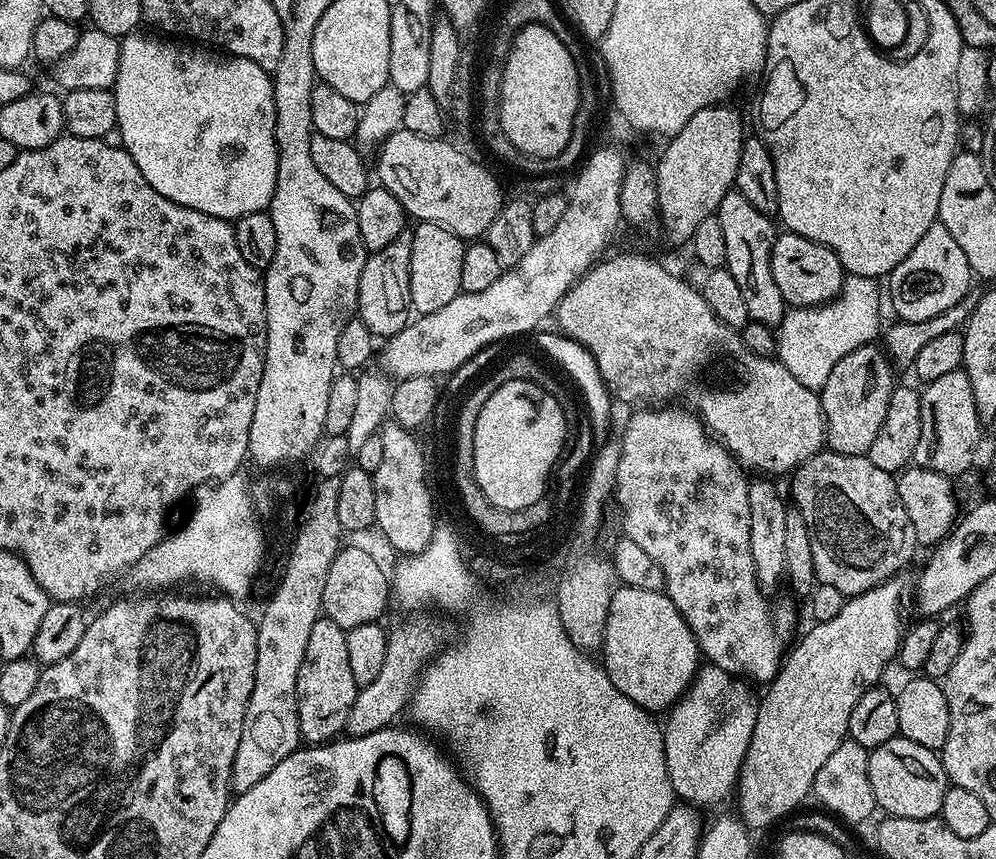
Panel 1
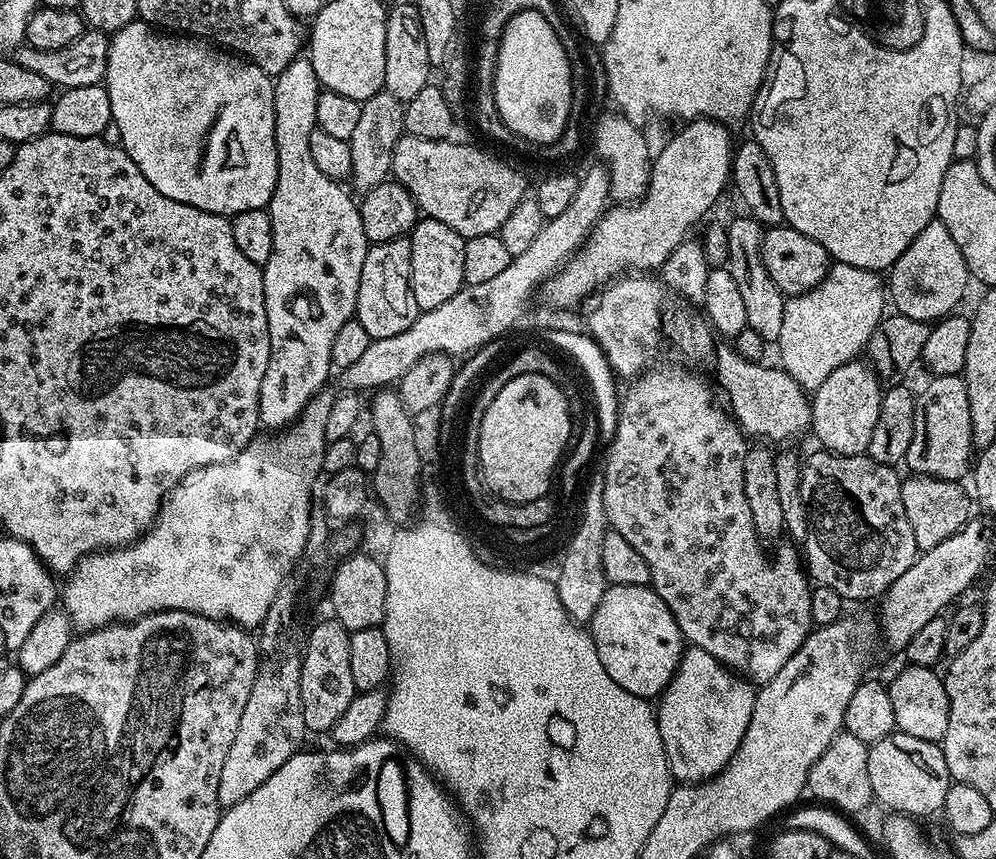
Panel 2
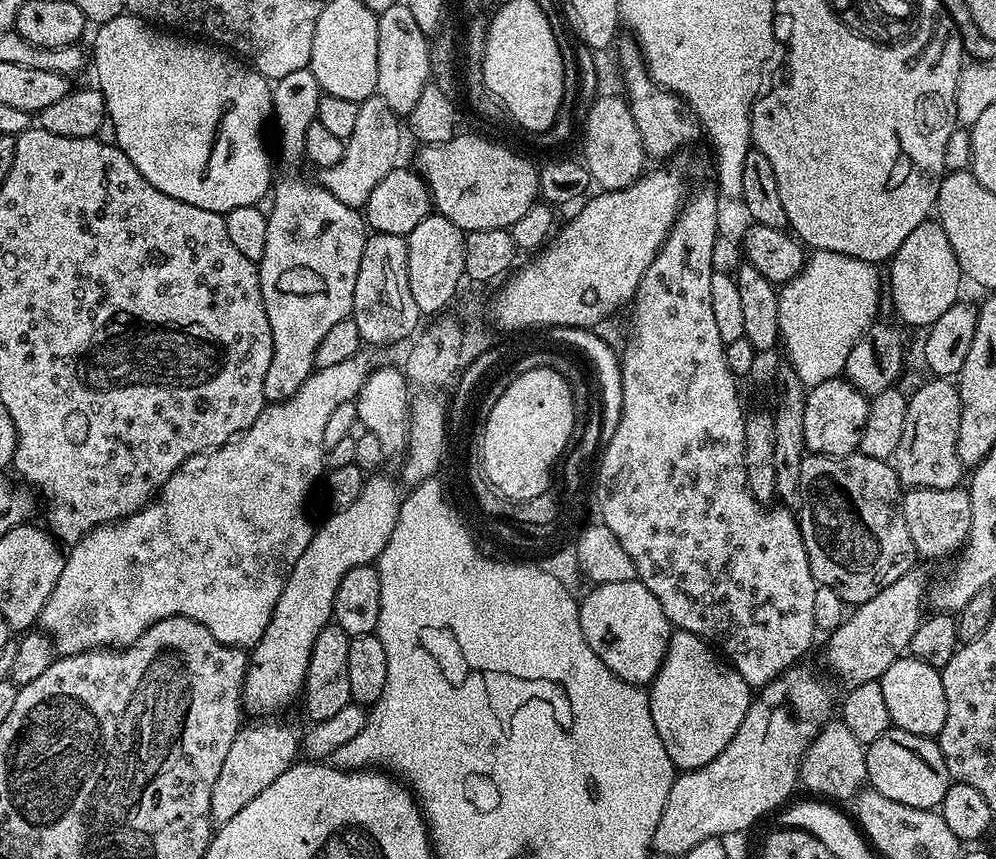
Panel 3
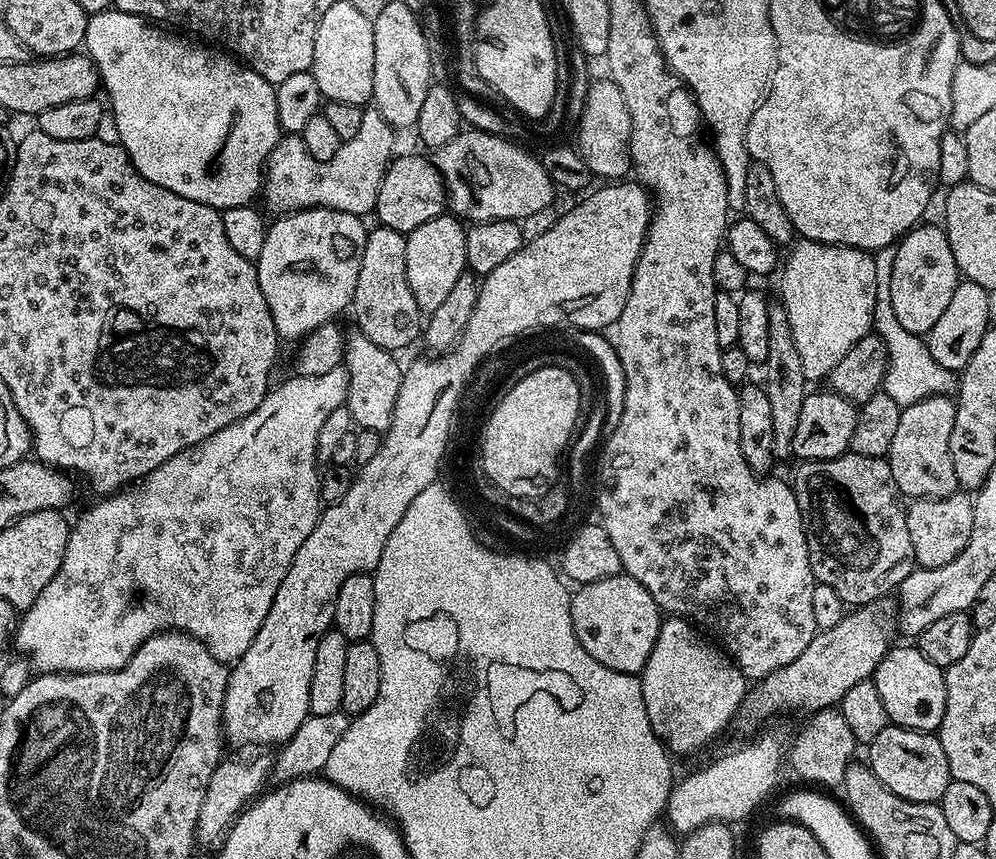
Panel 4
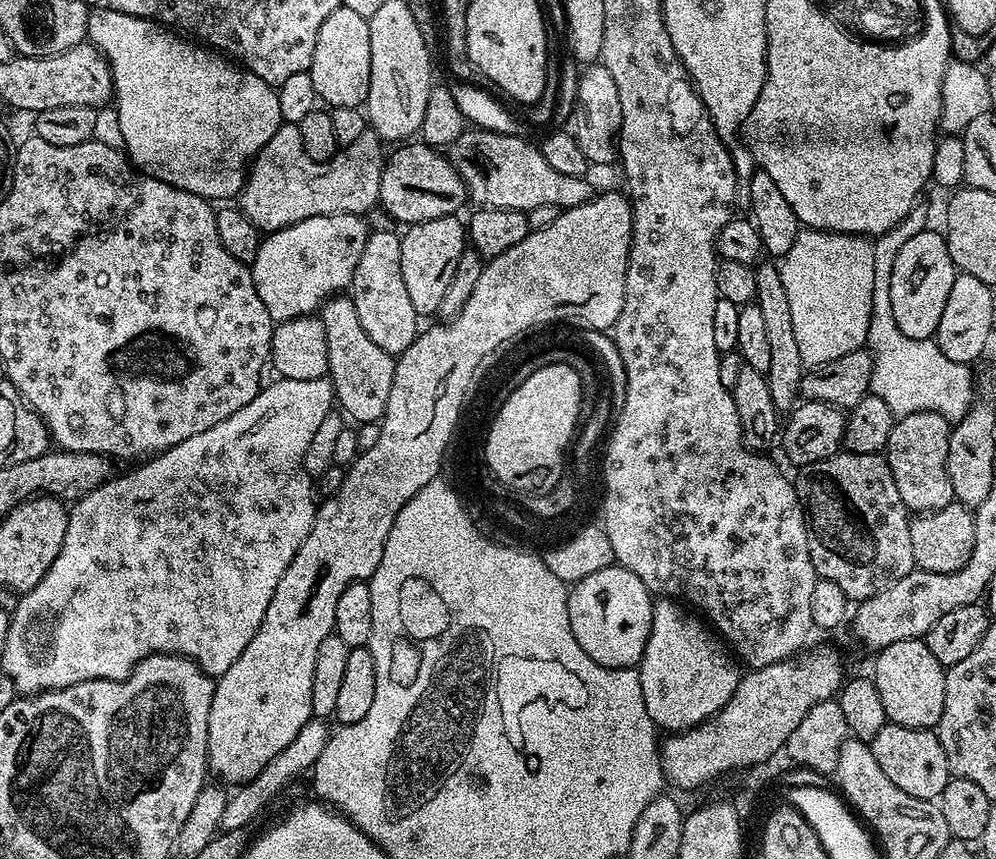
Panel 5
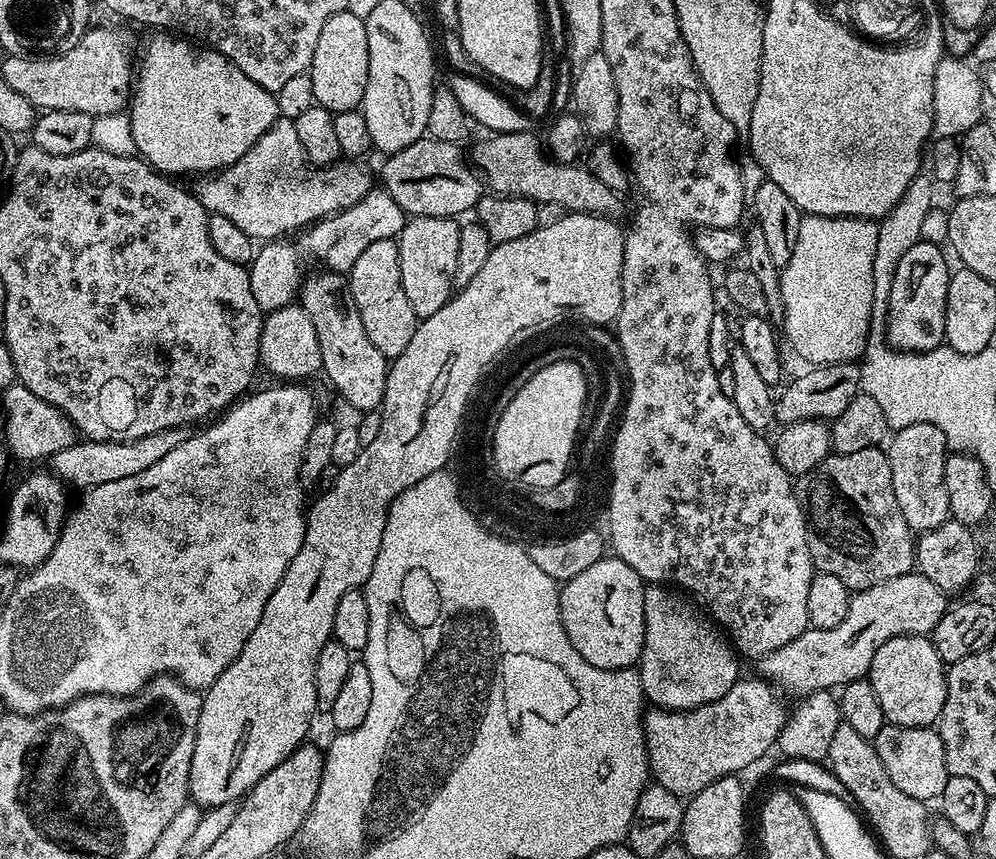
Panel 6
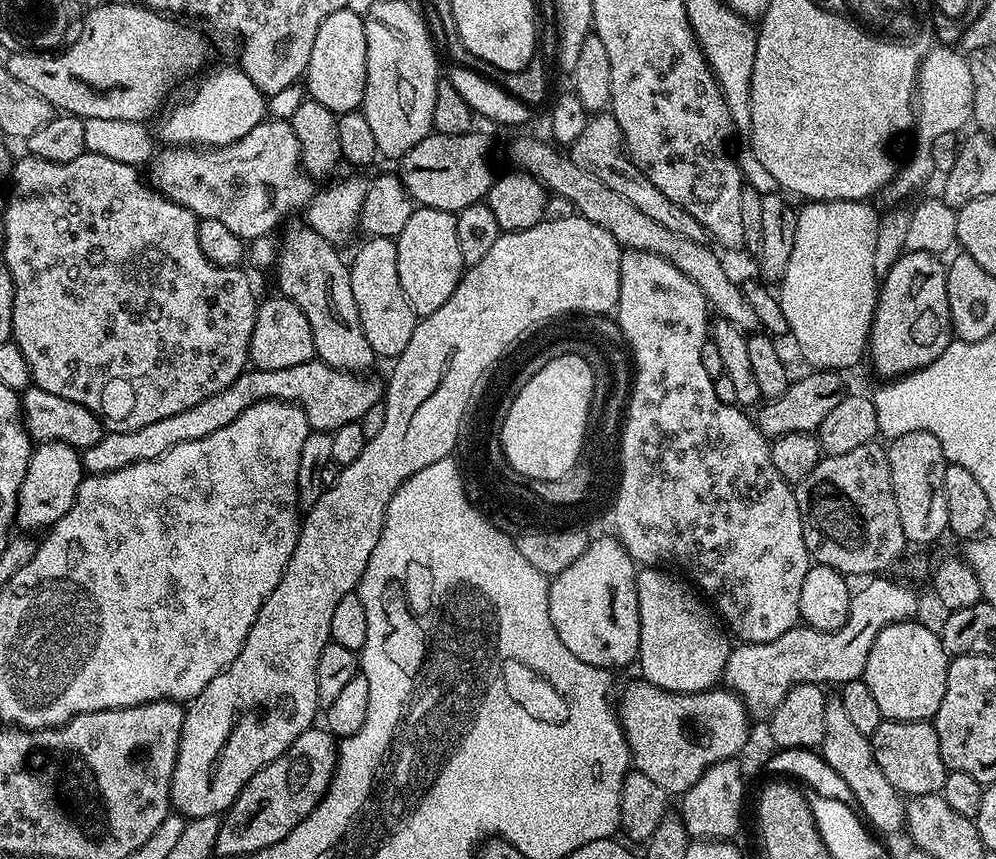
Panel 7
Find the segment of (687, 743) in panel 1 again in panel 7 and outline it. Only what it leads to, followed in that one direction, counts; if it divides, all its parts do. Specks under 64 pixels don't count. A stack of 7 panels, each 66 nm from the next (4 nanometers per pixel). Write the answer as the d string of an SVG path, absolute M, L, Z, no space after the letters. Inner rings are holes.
M644 566L636 574L640 615L639 675L667 692L707 692L721 683L733 645L728 644L729 633L722 627L713 609L679 575L671 576L668 572L671 571L660 566Z

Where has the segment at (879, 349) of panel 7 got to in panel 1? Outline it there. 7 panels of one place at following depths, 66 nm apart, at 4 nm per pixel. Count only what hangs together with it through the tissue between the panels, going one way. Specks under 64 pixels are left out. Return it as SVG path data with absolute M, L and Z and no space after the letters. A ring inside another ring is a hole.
M937 222L926 230L926 234L922 234L922 238L918 238L914 250L898 262L894 271L888 273L886 283L886 292L892 295L892 308L897 317L922 322L950 310L962 297L969 295L971 288L968 287L974 283L974 277L970 262L966 262L966 254L962 254L962 246L954 242L946 226Z

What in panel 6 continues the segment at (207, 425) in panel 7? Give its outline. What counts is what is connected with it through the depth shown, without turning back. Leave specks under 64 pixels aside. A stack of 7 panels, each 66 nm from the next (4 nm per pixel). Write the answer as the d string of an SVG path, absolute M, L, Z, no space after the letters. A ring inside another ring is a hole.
M171 428L162 430L158 434L146 434L144 438L137 440L89 440L84 438L74 446L66 450L58 450L58 454L51 456L50 468L64 481L65 485L72 487L73 484L74 487L80 488L79 490L87 490L94 486L102 486L102 482L118 482L118 478L130 478L130 474L142 474L142 470L154 466L158 458L166 458L166 454L170 454L170 450L174 450L174 446L178 446L185 438L184 428Z

